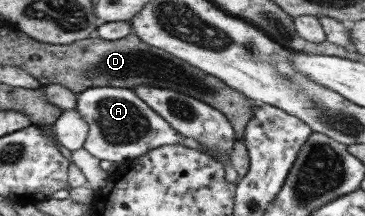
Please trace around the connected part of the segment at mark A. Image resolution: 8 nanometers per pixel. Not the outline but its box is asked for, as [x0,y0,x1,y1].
[75,86,230,164]

